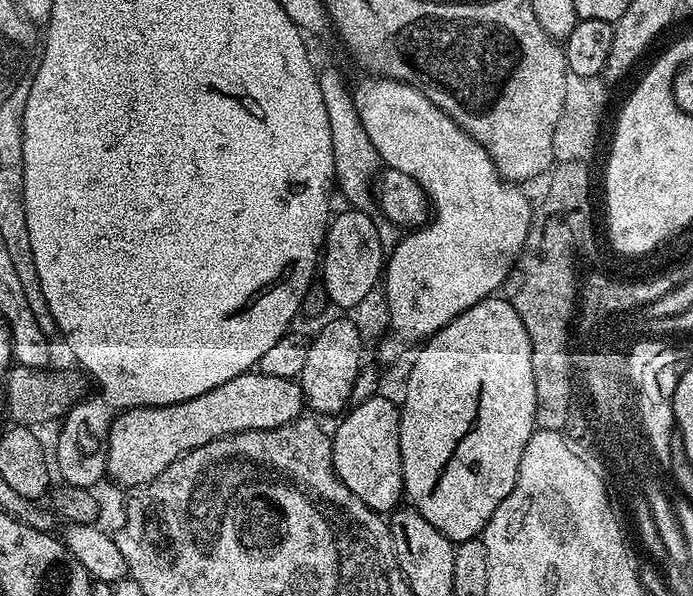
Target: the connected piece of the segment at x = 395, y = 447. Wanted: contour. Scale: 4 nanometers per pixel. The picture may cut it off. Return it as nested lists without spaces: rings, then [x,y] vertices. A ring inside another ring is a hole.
[[[377,394],[360,405],[351,406],[343,413],[340,425],[332,437],[332,461],[336,476],[353,494],[358,494],[370,510],[388,514],[401,503],[404,496],[404,475],[402,474],[402,454],[400,453],[400,409],[397,401],[387,400],[383,394]]]

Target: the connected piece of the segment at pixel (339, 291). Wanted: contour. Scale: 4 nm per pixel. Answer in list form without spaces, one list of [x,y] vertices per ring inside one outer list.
[[[347,210],[331,217],[330,223],[324,234],[324,247],[322,249],[322,283],[329,301],[336,304],[340,310],[349,310],[357,306],[358,302],[365,298],[366,294],[378,288],[382,280],[382,273],[386,263],[386,249],[378,238],[376,229],[377,221],[371,220],[364,210]]]

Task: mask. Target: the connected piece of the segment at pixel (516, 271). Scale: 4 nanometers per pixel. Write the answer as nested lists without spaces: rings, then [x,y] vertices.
[[[534,212],[532,225],[520,251],[520,257],[508,272],[502,289],[503,295],[518,310],[526,334],[530,334],[532,365],[534,366],[534,390],[536,391],[536,427],[542,432],[556,432],[564,424],[564,408],[568,408],[568,364],[564,364],[565,324],[572,301],[572,256],[568,256],[568,244],[556,240],[556,220]]]

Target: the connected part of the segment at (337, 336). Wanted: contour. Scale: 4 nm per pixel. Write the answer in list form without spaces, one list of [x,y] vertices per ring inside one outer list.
[[[340,314],[337,320],[329,324],[319,325],[320,333],[308,341],[306,350],[306,366],[302,366],[298,377],[300,389],[304,391],[304,403],[309,409],[313,408],[321,417],[343,413],[349,407],[348,399],[354,387],[355,379],[362,367],[360,359],[364,356],[366,343],[358,334],[347,315]]]

